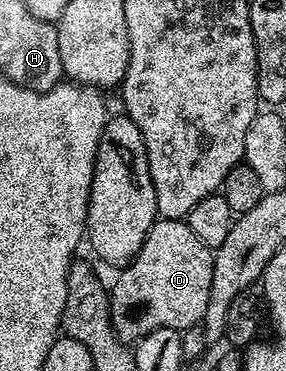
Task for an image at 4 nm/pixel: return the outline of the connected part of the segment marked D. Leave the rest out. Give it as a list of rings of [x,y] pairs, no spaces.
[[[188,220],[154,221],[151,231],[147,231],[147,239],[143,239],[143,247],[139,247],[133,260],[118,272],[121,274],[118,275],[117,282],[109,289],[111,323],[119,340],[135,343],[143,339],[143,335],[151,335],[151,331],[160,329],[184,331],[193,325],[202,324],[207,311],[207,299],[211,299],[213,254],[214,250],[207,248],[195,236],[195,231],[191,231]]]

